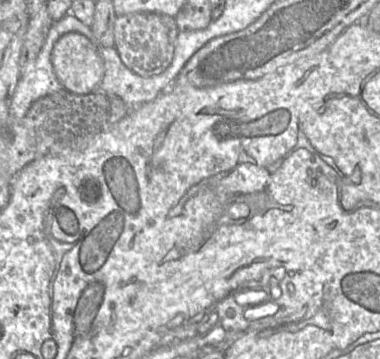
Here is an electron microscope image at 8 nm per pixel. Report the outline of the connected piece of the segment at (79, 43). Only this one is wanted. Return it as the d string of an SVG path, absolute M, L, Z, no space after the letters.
M77 32L67 33L55 43L53 69L66 90L79 95L98 90L105 73L99 47L95 40Z

